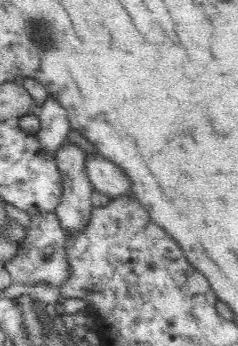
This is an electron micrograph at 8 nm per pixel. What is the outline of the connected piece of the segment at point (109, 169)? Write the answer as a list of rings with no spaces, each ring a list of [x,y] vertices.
[[[87,155],[85,169],[93,190],[109,197],[109,200],[130,194],[131,183],[127,175],[103,156]]]

